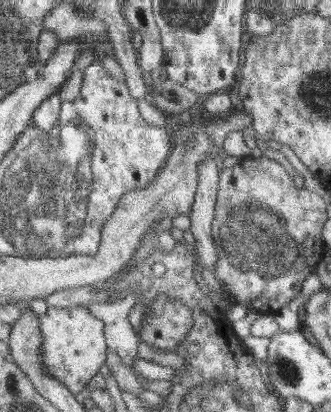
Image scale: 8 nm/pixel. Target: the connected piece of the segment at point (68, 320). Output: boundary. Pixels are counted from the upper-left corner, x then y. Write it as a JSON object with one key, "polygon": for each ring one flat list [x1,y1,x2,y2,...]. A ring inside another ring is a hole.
{"polygon":[[74,304,73,306,61,307,48,305,46,312,40,316,41,331,45,336,45,345,43,345,43,364,45,369,56,377,63,384,69,387,74,394,85,393,87,383,99,373,103,365,108,364,108,340,105,333,105,320,97,318,88,306]]}

